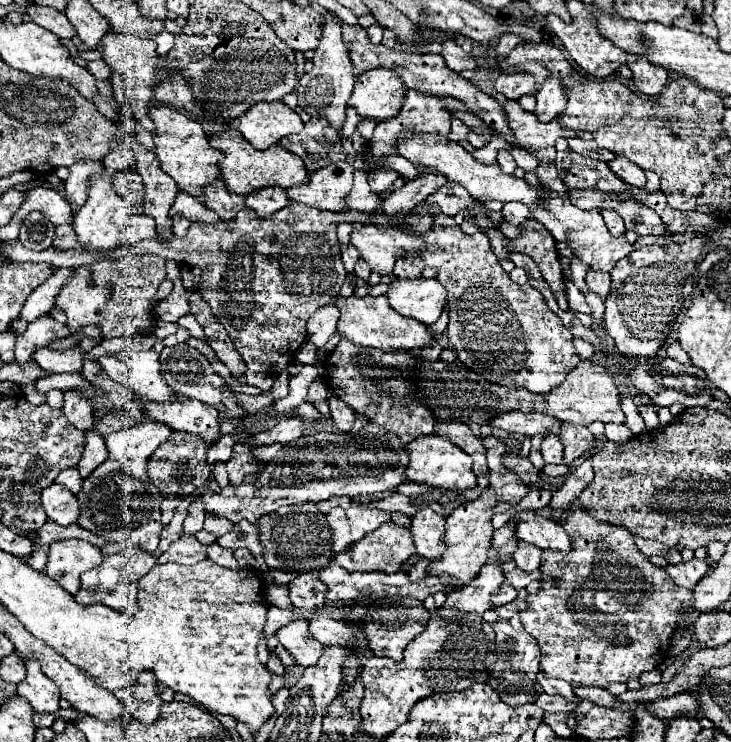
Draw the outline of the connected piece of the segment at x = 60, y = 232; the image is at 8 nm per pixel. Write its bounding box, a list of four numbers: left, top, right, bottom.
[53,225,79,251]

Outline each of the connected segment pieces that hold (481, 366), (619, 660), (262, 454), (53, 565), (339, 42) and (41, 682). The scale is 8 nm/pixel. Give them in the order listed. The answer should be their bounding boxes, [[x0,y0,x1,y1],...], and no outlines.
[[393,205,579,393],[521,509,693,687],[251,443,283,463],[45,539,103,595],[295,13,355,133],[17,659,59,713]]

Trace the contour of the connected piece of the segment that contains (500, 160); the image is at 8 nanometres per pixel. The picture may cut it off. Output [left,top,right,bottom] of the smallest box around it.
[497,149,517,173]

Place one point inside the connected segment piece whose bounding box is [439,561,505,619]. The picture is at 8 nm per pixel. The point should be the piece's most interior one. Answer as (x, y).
(476, 597)

